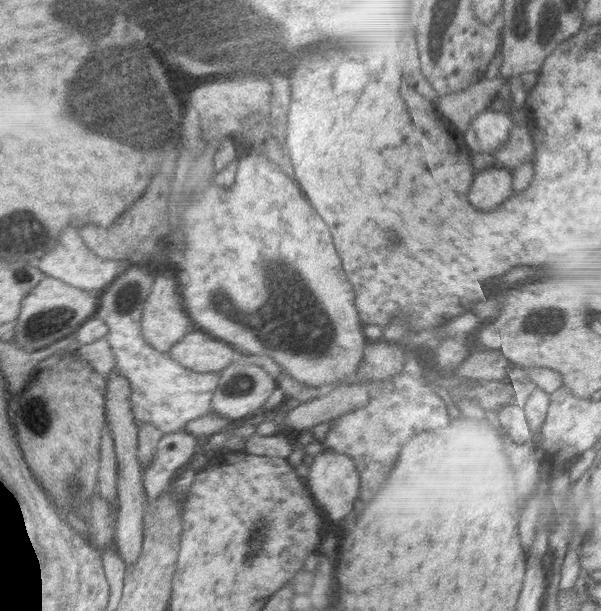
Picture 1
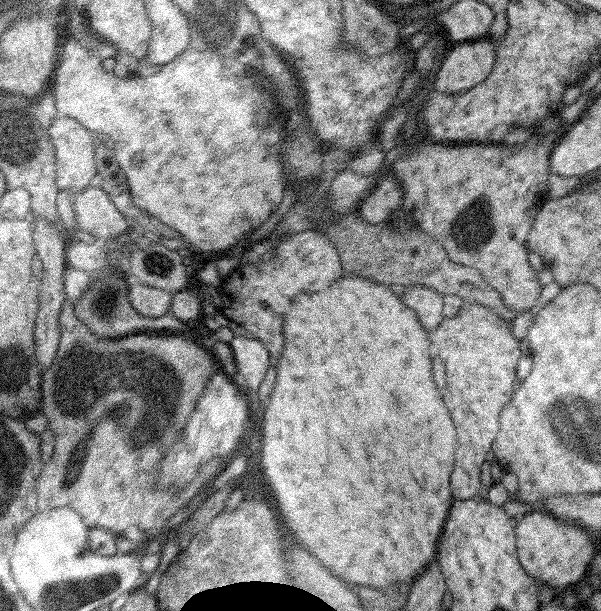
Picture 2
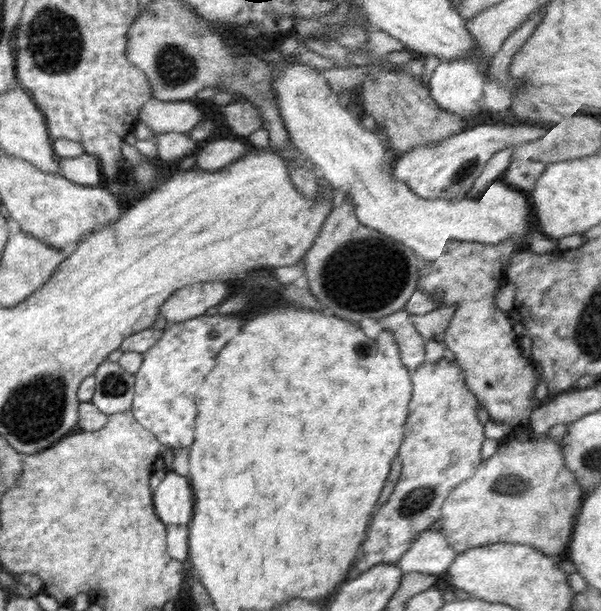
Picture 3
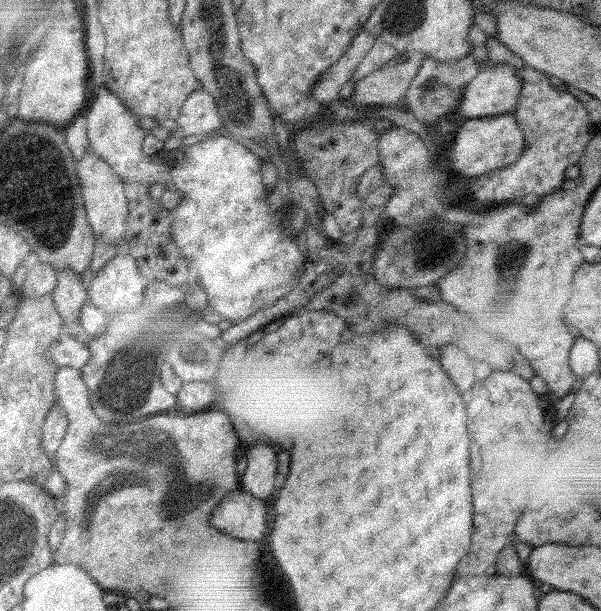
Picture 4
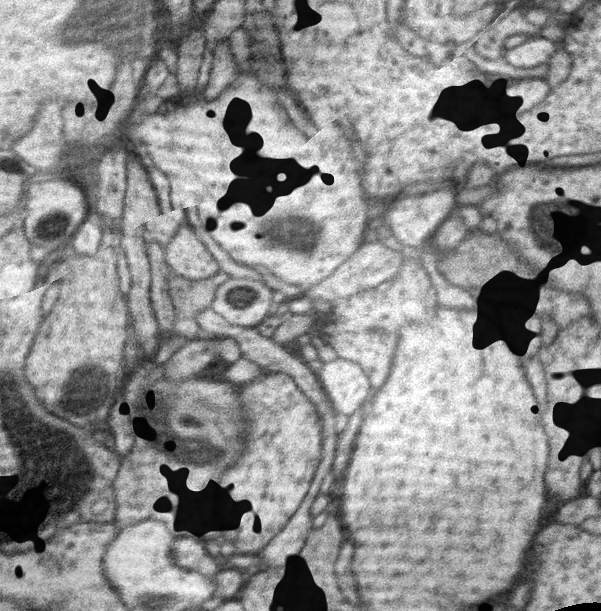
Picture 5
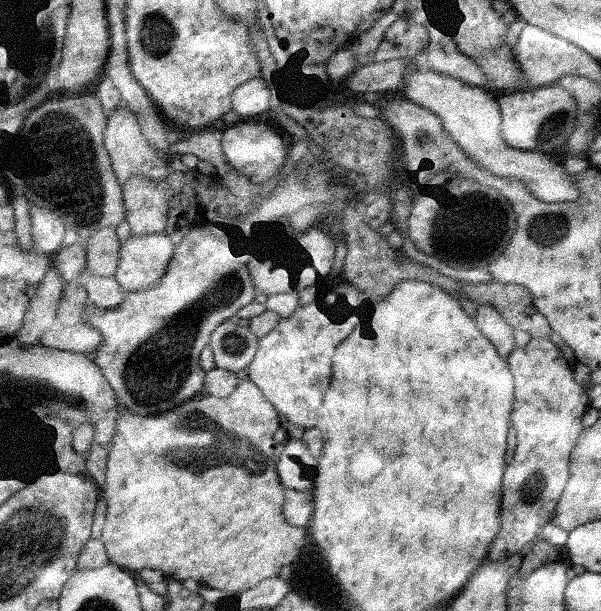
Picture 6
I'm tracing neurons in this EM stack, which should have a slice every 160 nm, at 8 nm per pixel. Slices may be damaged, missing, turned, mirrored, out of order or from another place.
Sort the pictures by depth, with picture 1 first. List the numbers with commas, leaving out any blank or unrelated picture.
1, 5, 2, 4, 6, 3

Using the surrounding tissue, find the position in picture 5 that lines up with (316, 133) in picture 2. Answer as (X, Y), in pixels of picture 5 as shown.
(382, 157)

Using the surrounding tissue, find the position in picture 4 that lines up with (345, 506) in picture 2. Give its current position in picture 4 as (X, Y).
(342, 590)

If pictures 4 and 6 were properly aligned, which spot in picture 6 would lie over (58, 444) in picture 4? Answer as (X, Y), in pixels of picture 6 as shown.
(98, 431)

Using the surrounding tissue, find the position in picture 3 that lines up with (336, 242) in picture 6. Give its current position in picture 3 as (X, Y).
(227, 278)

